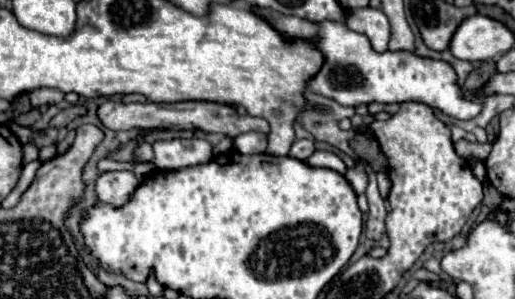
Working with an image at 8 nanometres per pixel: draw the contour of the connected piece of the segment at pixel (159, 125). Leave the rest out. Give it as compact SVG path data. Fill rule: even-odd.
M107 101L99 107L99 119L107 129L123 131L123 129L201 129L201 131L213 131L223 133L227 137L237 137L247 131L263 131L269 133L269 123L259 117L241 117L235 107L225 103L213 103L213 101L185 101L185 103L173 103L173 105L161 105L161 103L115 103Z

